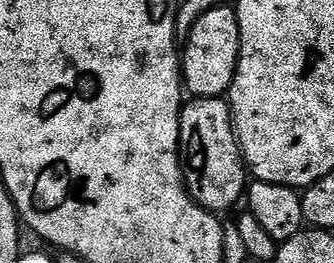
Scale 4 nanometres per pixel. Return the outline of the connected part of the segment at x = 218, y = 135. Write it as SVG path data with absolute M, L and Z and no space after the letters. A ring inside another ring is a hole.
M194 98L183 107L178 118L178 159L184 187L198 207L223 214L248 188L248 169L234 135L229 103L222 98ZM191 103L191 104L190 104Z

